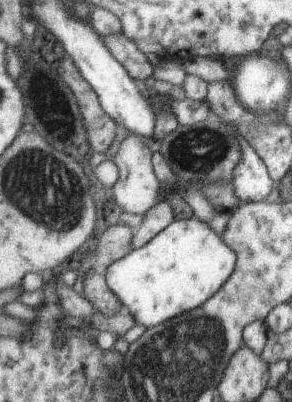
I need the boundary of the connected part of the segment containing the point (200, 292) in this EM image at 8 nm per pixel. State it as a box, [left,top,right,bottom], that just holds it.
[106,217,236,328]

